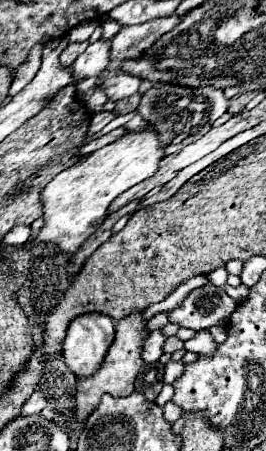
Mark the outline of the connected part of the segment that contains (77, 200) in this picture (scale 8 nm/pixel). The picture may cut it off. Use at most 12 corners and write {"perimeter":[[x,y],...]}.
{"perimeter":[[157,131],[81,157],[43,189],[37,239],[71,257],[111,201],[153,177]]}

